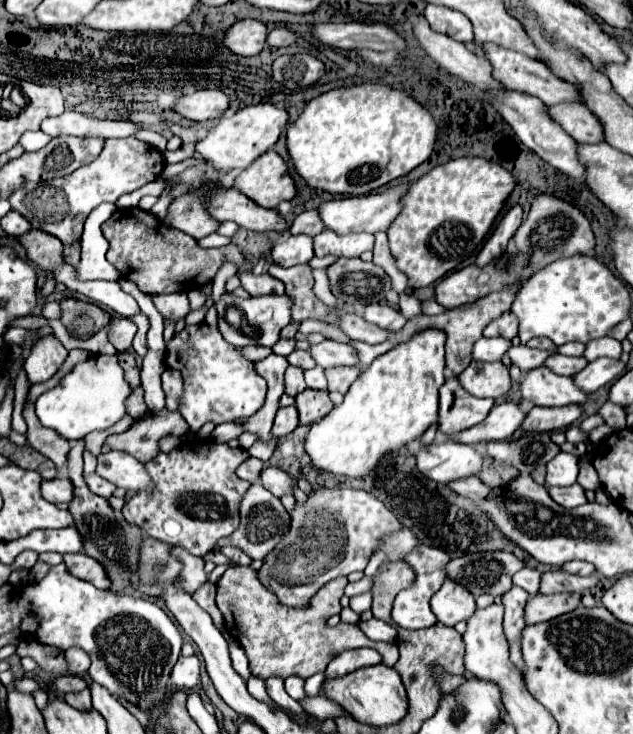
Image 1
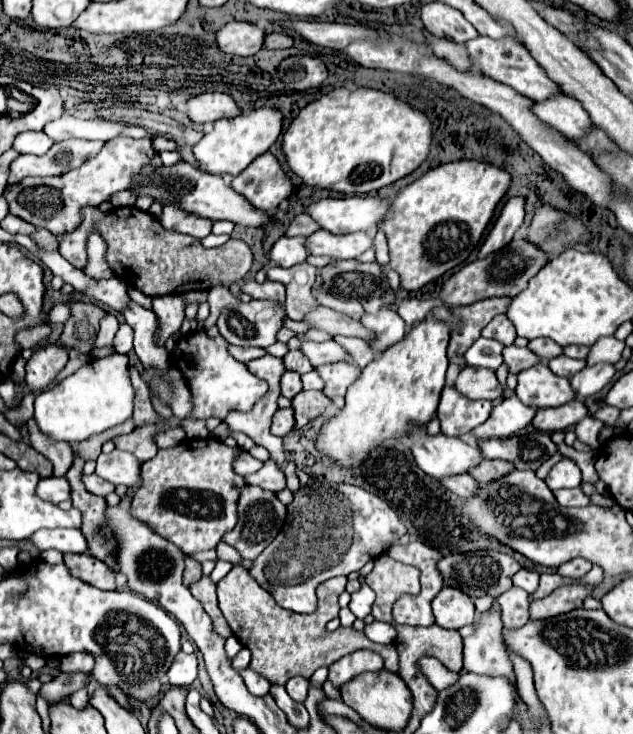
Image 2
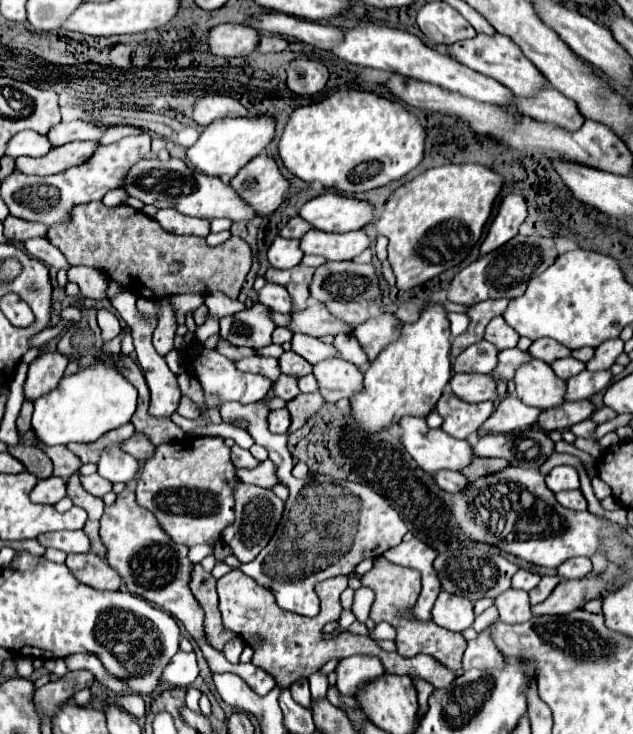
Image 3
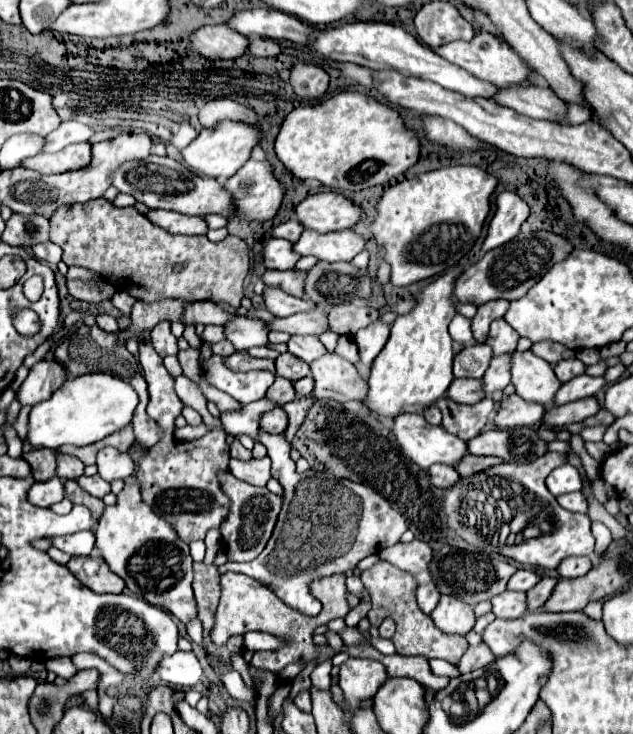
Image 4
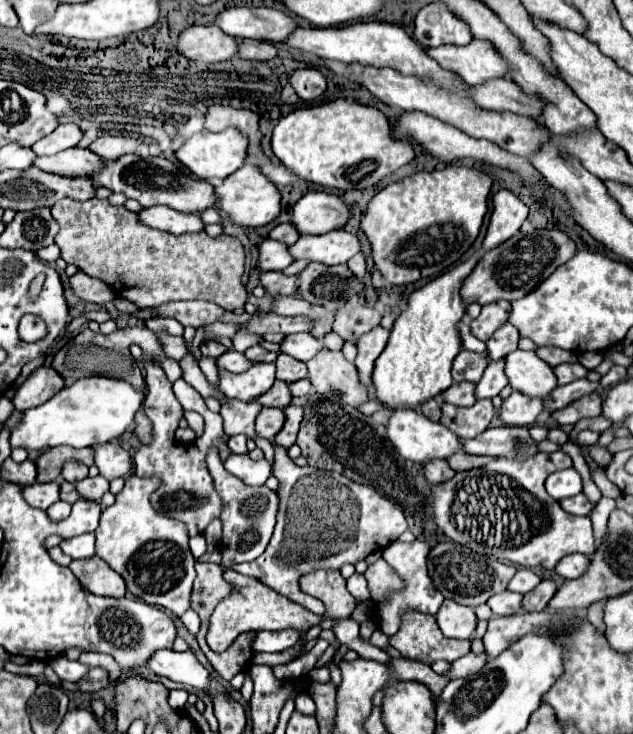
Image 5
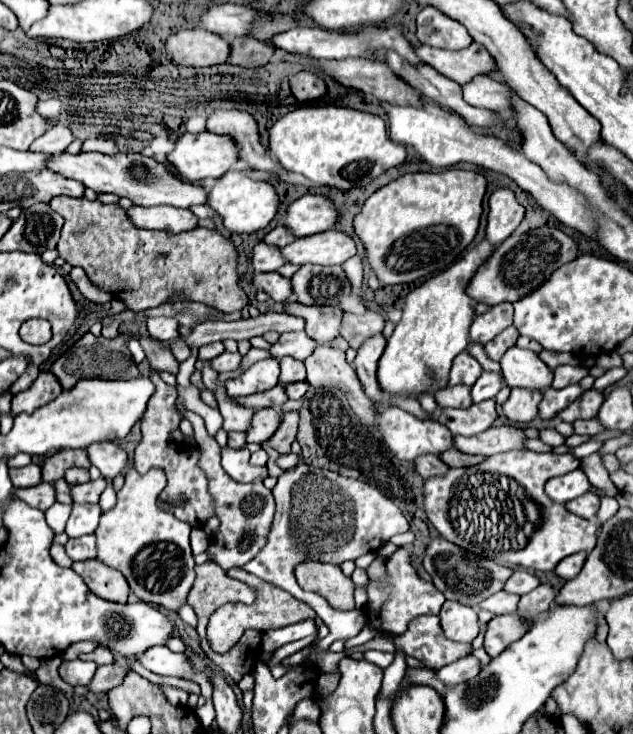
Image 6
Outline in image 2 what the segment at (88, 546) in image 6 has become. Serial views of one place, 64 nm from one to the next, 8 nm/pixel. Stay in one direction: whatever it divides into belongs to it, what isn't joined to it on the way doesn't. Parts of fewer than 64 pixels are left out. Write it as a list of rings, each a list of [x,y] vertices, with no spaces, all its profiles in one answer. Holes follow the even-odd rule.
[[[64,528],[64,530],[38,530],[32,538],[26,538],[26,542],[34,544],[40,552],[44,550],[58,550],[62,554],[74,552],[82,554],[88,550],[86,538],[78,528]]]

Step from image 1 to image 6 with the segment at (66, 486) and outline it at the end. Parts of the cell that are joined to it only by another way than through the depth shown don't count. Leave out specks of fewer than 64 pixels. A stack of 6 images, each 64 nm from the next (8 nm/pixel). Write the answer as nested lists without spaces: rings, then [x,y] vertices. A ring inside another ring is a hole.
[[[46,482],[32,486],[32,488],[20,488],[14,492],[20,500],[24,500],[26,504],[30,504],[32,508],[38,508],[38,510],[48,510],[56,502],[54,484],[46,484]]]

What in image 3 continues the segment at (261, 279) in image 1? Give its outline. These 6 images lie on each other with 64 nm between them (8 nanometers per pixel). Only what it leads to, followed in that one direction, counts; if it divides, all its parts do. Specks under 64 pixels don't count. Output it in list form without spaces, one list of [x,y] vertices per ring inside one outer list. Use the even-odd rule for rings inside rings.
[[[266,282],[266,286],[256,292],[256,296],[258,296],[258,300],[260,300],[262,304],[266,304],[272,312],[282,312],[282,314],[290,314],[290,312],[292,312],[292,300],[290,300],[286,288],[280,286],[280,284]]]

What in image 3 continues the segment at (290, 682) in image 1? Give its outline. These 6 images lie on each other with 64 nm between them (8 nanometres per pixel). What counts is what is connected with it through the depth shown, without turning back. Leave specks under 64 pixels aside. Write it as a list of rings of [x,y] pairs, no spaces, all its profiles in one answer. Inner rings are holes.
[[[300,678],[300,680],[292,682],[288,690],[292,692],[292,698],[298,704],[302,704],[304,708],[310,708],[310,690],[308,690],[308,680],[306,678]]]

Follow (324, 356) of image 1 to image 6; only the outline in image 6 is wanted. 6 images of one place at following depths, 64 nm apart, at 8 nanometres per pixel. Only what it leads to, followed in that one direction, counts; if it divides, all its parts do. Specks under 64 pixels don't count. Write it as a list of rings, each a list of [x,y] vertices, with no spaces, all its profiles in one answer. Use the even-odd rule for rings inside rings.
[[[288,332],[280,336],[280,340],[272,346],[270,354],[274,358],[292,356],[296,360],[306,360],[314,352],[316,346],[318,346],[316,340],[312,340],[306,332]]]

